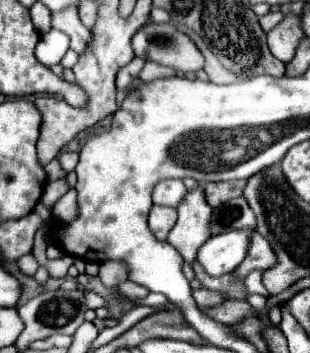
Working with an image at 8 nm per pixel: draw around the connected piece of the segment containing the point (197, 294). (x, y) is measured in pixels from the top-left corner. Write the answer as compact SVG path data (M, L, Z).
M207 289L194 290L192 295L196 301L196 304L202 311L207 308L219 305L226 300L223 295Z

